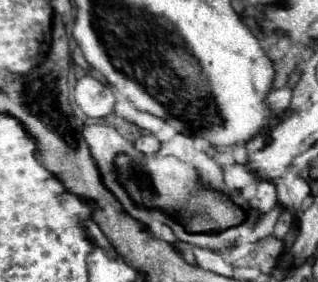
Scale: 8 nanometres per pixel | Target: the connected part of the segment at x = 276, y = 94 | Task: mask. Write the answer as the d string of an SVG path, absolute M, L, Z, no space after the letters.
M291 87L275 89L275 91L271 91L269 97L267 97L267 105L269 105L277 115L281 115L281 113L289 107L291 95L293 95L293 89L291 89Z

